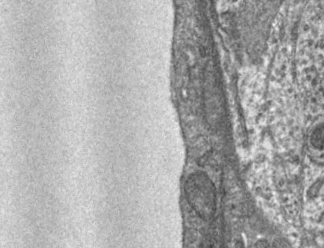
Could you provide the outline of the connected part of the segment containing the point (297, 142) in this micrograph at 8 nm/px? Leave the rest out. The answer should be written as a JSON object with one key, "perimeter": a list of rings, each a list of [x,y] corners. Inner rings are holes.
{"perimeter":[[[284,20],[282,37],[271,63],[267,85],[268,131],[273,137],[278,161],[284,165],[290,182],[301,180],[302,159],[307,136],[302,96],[294,71],[295,28],[287,27]]]}

